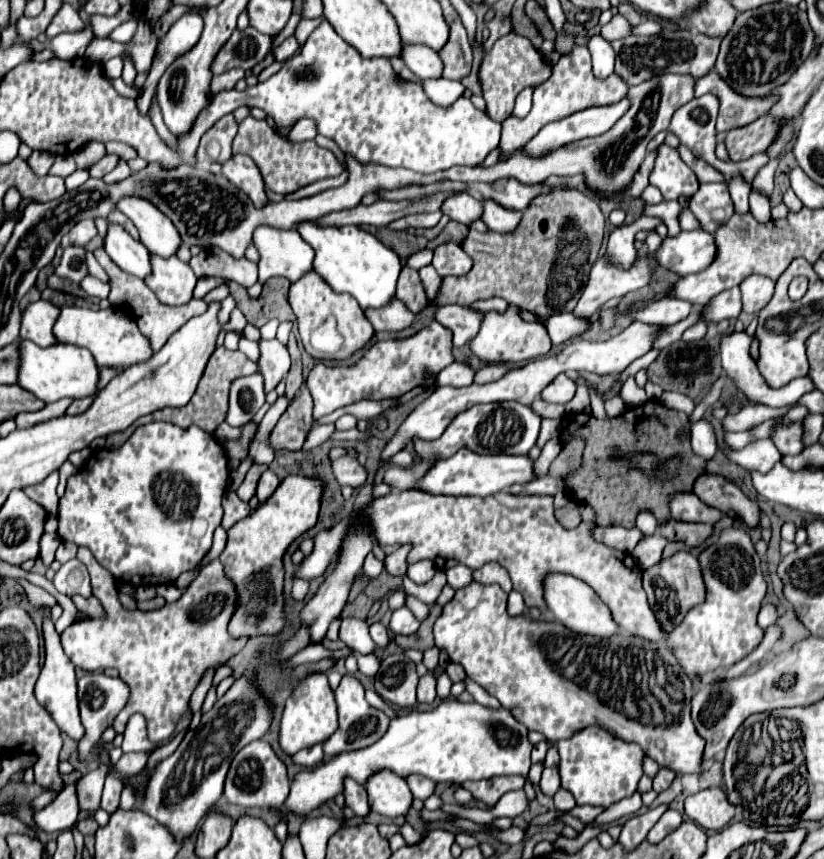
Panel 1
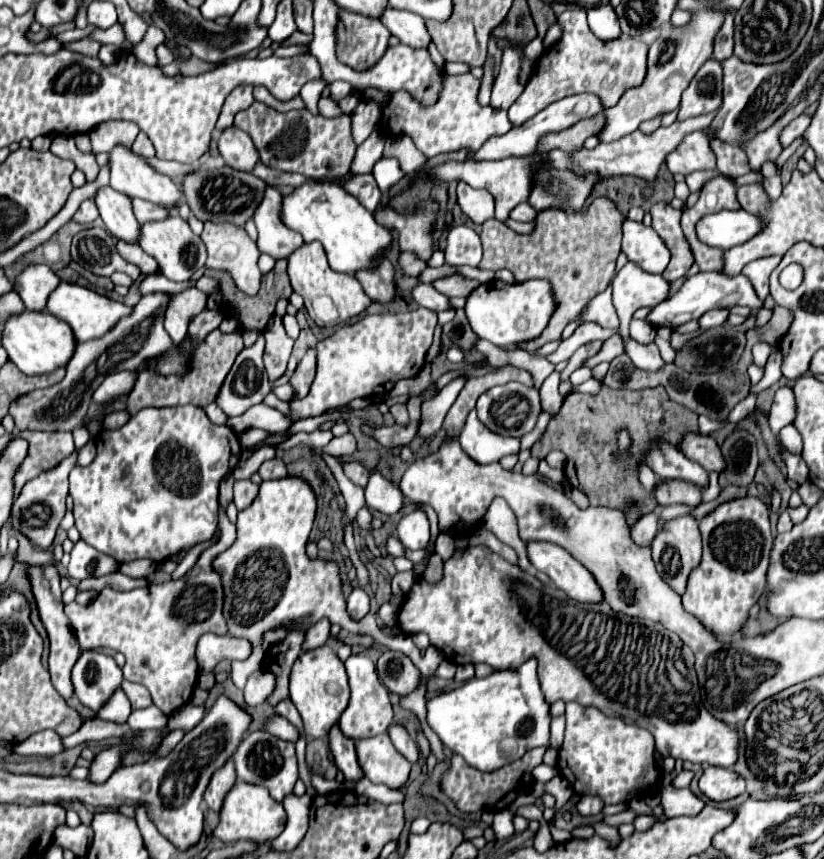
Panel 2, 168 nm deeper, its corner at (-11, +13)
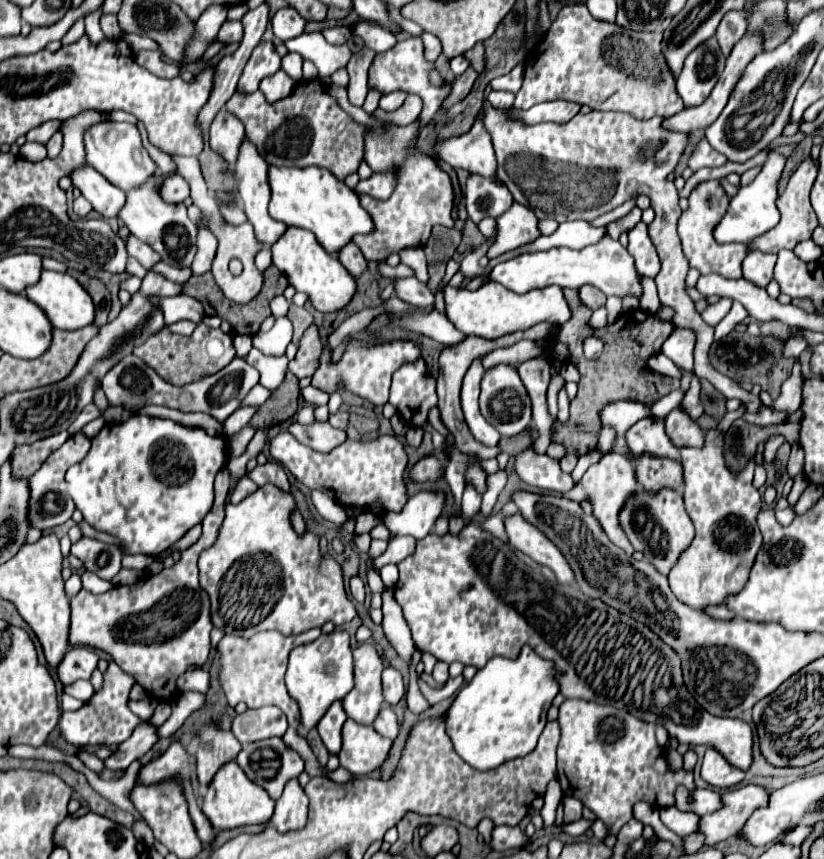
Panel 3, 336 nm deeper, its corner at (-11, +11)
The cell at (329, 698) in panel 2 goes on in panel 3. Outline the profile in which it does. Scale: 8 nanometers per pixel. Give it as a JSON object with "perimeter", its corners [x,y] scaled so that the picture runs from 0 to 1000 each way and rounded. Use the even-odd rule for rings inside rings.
{"perimeter":[[[404,733],[402,738],[390,738],[385,745],[375,750],[360,752],[351,764],[351,778],[346,792],[351,808],[358,810],[365,824],[363,854],[373,857],[373,852],[380,845],[385,845],[387,836],[397,829],[397,824],[407,815],[416,815],[421,806],[428,801],[428,764],[426,764],[424,736]]]}

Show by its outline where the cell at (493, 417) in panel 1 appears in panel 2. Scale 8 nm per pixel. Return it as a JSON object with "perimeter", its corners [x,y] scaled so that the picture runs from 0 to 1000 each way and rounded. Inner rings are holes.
{"perimeter":[[[618,445],[613,449],[598,449],[596,454],[591,454],[589,459],[581,461],[579,482],[581,482],[581,489],[596,503],[632,510],[632,508],[637,508],[640,503],[644,503],[649,498],[652,487],[657,482],[654,456],[649,452],[640,452],[637,447],[630,447],[630,445]]]}

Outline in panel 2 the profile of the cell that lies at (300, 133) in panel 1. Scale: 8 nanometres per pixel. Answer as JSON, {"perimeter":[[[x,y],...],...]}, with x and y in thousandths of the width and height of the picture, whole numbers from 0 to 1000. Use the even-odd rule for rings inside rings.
{"perimeter":[[[402,95],[402,100],[404,100],[404,105],[402,105],[399,114],[402,114],[407,121],[411,121],[419,112],[426,109],[426,98],[421,98],[421,95]]]}

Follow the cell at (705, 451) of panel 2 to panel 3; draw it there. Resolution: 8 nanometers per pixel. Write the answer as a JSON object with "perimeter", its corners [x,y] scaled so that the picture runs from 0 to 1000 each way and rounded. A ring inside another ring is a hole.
{"perimeter":[[[819,475],[807,484],[807,498],[809,498],[812,512],[822,522],[829,522],[829,519],[851,522],[853,519],[856,503],[848,498],[843,489],[839,489],[839,484],[829,475]]]}

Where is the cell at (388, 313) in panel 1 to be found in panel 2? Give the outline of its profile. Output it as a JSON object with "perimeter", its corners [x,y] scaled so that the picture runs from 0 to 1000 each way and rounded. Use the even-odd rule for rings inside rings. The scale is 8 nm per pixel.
{"perimeter":[[[472,303],[460,305],[458,314],[438,314],[431,319],[438,328],[443,342],[460,354],[475,354],[482,347],[482,331],[479,331],[479,312]]]}

